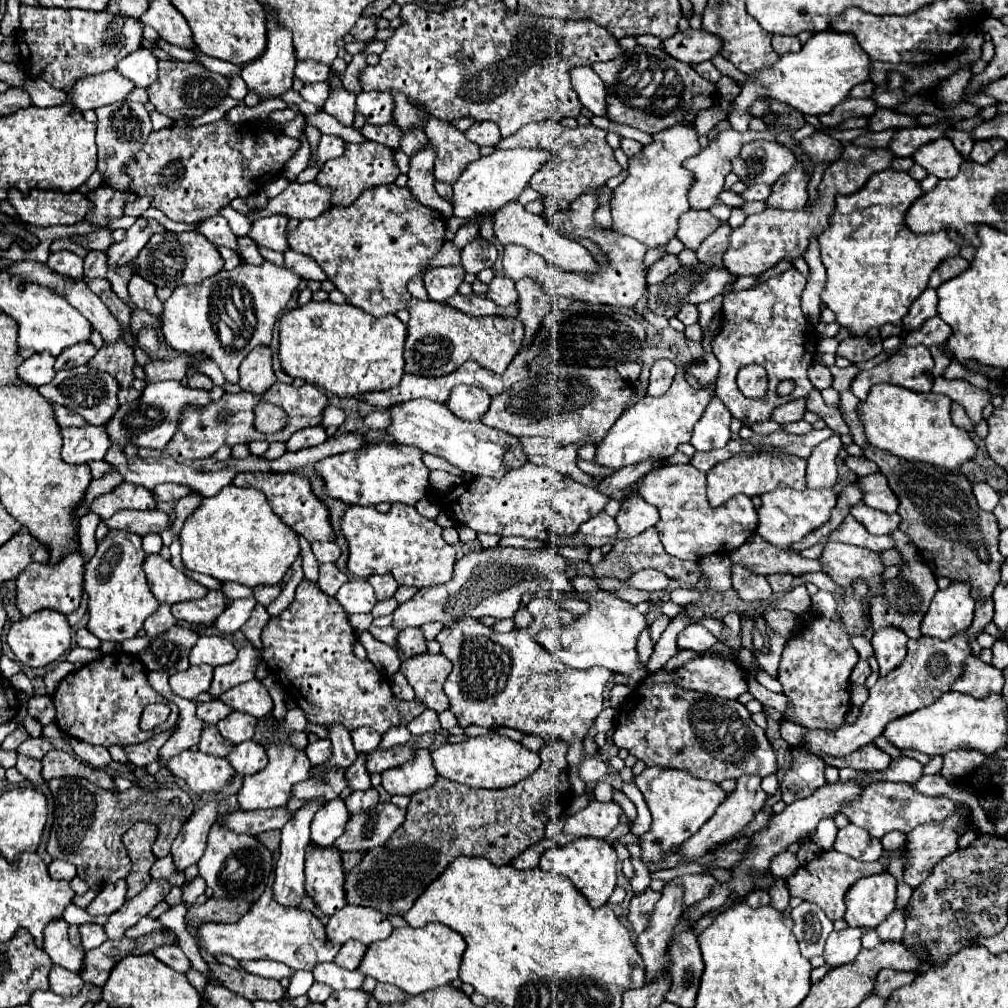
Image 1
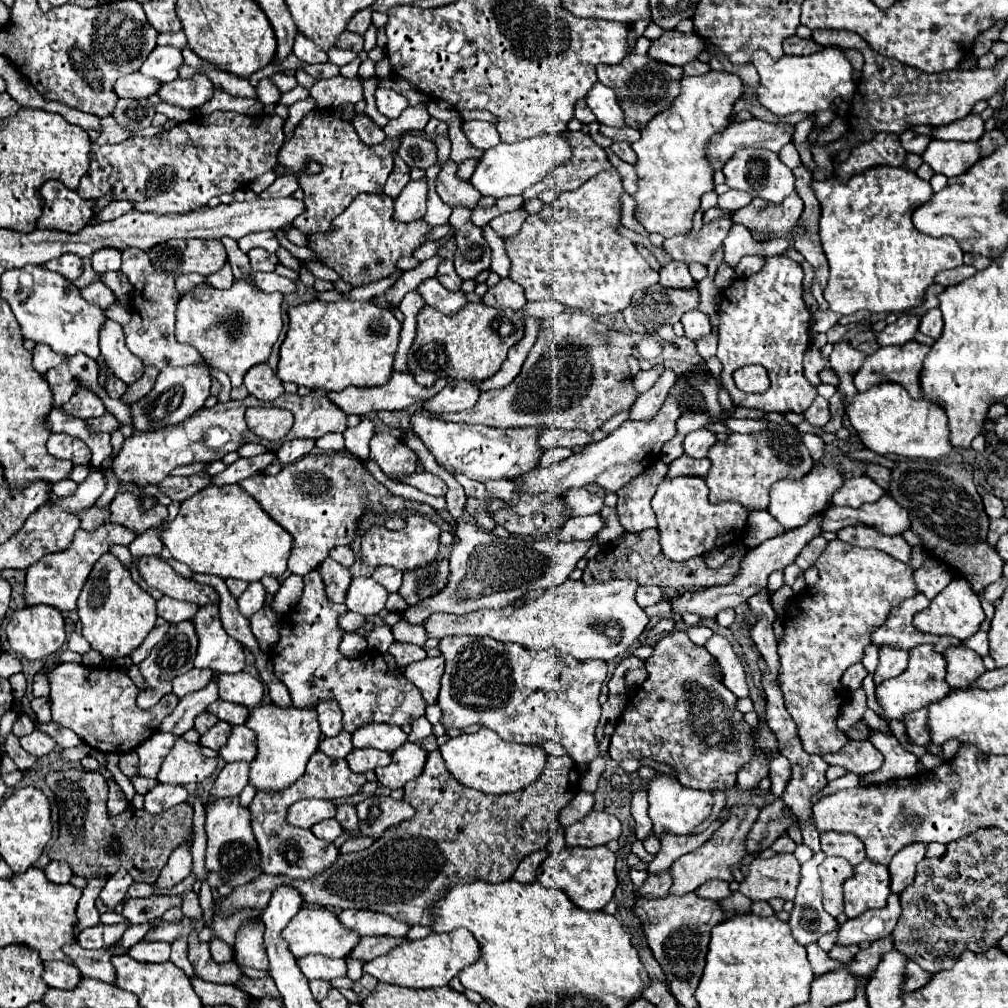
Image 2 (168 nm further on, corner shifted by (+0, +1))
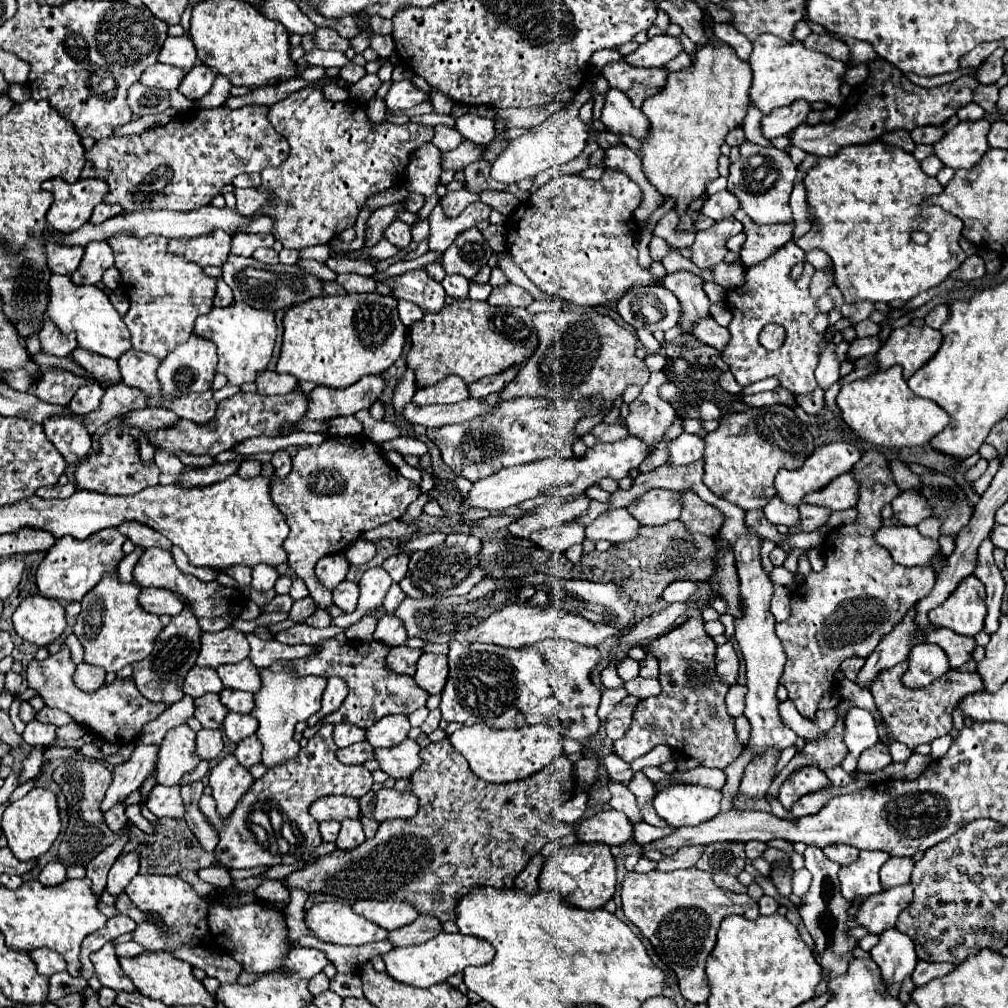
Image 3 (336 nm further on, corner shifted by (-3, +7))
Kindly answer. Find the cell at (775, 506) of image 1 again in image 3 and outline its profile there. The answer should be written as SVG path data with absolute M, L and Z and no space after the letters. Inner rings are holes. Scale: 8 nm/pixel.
M829 443L829 445L821 445L821 447L815 447L813 455L805 459L803 467L797 469L797 471L787 471L787 469L781 469L775 477L775 489L777 489L777 495L793 505L793 507L799 507L803 497L811 491L817 491L817 489L823 489L829 481L833 481L835 477L843 475L843 473L849 473L853 469L853 465L861 459L861 453L855 445L851 443Z

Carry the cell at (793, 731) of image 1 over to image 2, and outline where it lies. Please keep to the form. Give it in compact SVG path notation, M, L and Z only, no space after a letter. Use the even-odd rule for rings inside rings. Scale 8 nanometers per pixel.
M848 741L840 751L822 757L828 765L840 765L856 775L874 773L882 767L882 753L870 741Z

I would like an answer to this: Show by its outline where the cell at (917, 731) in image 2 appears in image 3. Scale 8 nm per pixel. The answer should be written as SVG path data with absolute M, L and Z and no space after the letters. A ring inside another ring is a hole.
M901 661L891 669L883 671L881 675L877 675L877 679L871 685L871 695L875 699L877 713L881 715L887 727L887 735L895 741L901 741L909 749L915 749L921 743L931 743L937 737L949 735L949 731L953 729L951 713L957 707L957 703L969 693L983 691L983 681L977 673L961 673L961 671L947 671L945 677L939 677L937 681L933 681L933 685L925 689L905 689L901 681L905 671L907 661Z

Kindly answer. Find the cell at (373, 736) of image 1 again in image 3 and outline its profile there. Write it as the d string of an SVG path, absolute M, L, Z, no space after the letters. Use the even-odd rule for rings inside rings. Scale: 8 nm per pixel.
M389 715L367 729L367 741L373 747L393 747L407 739L411 725L405 715Z

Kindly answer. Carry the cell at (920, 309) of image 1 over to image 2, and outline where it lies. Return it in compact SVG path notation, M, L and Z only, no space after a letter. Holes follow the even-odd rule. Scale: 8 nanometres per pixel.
M900 315L896 323L888 325L876 339L880 345L902 345L914 339L918 325L920 325L920 315Z

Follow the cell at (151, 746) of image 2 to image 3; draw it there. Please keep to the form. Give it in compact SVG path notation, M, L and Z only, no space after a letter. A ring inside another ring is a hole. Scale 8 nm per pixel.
M135 745L135 751L129 761L117 765L113 771L113 783L101 801L101 813L109 811L113 805L125 801L141 783L155 771L157 763L157 745Z

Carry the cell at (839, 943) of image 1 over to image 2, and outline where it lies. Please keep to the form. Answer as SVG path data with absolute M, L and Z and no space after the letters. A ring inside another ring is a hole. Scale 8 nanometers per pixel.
M890 895L888 905L884 909L870 909L840 925L836 945L860 945L862 941L876 941L890 935L894 925L898 923L900 911L902 909L898 895Z

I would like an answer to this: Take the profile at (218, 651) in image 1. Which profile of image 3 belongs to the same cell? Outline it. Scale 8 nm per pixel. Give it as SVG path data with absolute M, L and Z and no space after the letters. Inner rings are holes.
M225 629L219 633L203 633L197 665L219 667L225 663L239 663L247 655L249 655L249 643L245 633L237 629Z

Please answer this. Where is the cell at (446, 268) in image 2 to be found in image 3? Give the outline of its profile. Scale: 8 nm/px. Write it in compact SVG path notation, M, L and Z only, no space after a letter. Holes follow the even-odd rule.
M447 275L441 285L443 285L443 289L445 289L445 293L449 297L455 297L455 299L469 297L467 295L469 293L469 281L465 277L461 277L461 275Z

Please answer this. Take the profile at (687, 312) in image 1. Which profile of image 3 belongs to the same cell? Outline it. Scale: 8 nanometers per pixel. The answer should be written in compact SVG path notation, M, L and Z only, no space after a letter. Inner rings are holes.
M713 317L701 319L701 321L693 327L693 333L697 335L699 341L703 341L705 345L715 347L717 351L723 351L725 345L731 341L729 331L727 331L725 327L721 327L721 325L717 325L717 321L713 321Z

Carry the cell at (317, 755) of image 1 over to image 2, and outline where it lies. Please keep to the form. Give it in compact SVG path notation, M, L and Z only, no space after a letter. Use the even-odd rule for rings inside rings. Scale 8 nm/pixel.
M342 731L340 735L336 735L332 739L328 739L328 737L322 739L320 745L318 745L318 751L322 751L328 757L342 759L342 757L346 757L352 751L352 741L350 739L352 739L352 735L346 733L346 731Z

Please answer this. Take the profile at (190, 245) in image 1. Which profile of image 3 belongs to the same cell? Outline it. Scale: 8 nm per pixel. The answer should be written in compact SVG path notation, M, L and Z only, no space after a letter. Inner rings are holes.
M219 229L203 237L169 241L169 253L195 261L199 267L207 267L207 265L221 267L229 257L229 249L231 249L231 235Z

